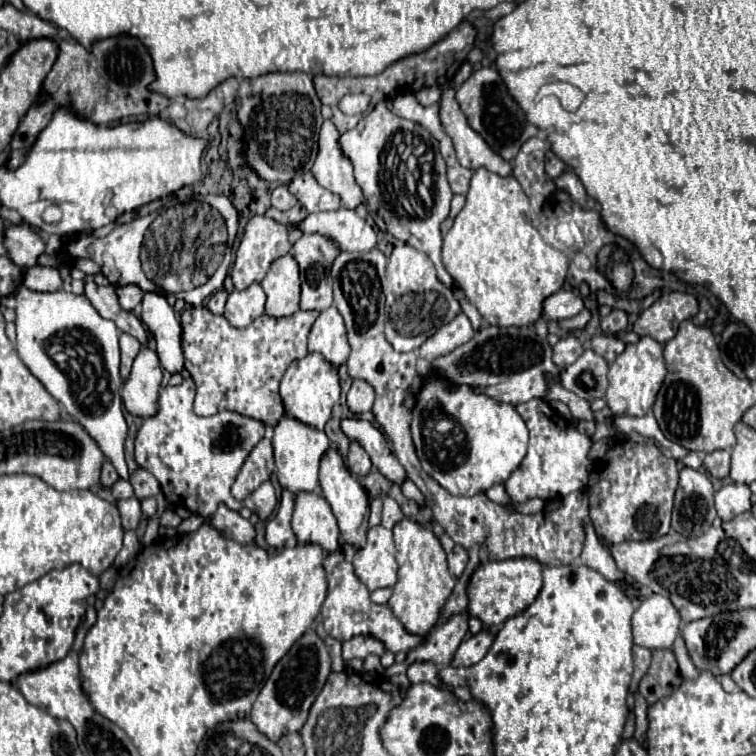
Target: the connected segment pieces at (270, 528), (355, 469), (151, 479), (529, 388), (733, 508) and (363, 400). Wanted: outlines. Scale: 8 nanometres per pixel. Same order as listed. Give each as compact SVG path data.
M282 491L280 507L266 523L266 541L268 541L268 545L272 545L276 549L296 545L296 537L294 537L292 527L290 527L292 513L294 513L294 495L290 491Z
M356 441L350 443L346 465L348 465L350 473L356 475L356 477L364 477L364 475L368 475L370 469L372 469L372 461L370 461L368 453L366 453L366 451L356 443Z
M141 467L131 475L130 483L132 484L134 495L139 501L148 497L155 497L161 491L159 482L157 488L157 479Z
M484 327L468 343L436 359L430 369L448 377L456 385L472 385L476 393L490 395L510 405L530 399L546 399L546 391L558 383L560 377L560 369L552 363L550 343L540 339L530 327Z
M738 483L722 485L716 493L718 517L722 521L730 521L734 515L750 511L752 509L750 497L752 497L752 493L750 493L748 485L738 485Z
M354 381L348 391L348 407L352 413L360 415L370 411L374 405L374 389L366 381Z

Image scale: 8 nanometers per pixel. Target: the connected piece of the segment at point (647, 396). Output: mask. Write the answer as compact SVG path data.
M642 337L634 345L626 345L624 353L616 357L608 371L608 391L606 403L612 413L616 415L630 415L630 417L644 417L652 411L654 399L662 387L666 375L666 365L662 357L662 347L652 337Z

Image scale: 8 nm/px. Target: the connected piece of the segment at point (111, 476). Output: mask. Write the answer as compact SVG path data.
M106 459L104 465L102 465L102 477L100 477L100 483L102 483L104 487L110 487L114 481L118 481L118 473L116 473L116 469L112 467L112 463Z

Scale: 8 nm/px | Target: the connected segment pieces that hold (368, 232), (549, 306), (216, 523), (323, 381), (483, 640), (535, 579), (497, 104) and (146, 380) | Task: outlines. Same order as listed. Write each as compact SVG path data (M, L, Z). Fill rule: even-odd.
M352 209L310 213L304 221L298 223L298 227L302 229L302 233L320 233L320 235L332 237L334 241L338 241L338 245L342 247L342 251L366 253L366 251L372 251L372 249L376 247L376 231L366 223L366 219L362 219L362 217L360 217L356 211L352 211Z
M560 289L558 293L550 295L546 301L544 301L544 319L550 321L550 319L570 319L574 315L578 315L580 311L584 309L584 301L578 293L570 291L570 289Z
M220 505L216 509L216 513L210 517L210 525L216 527L224 537L234 539L234 541L238 541L242 545L254 543L254 537L256 537L254 525L248 519L240 517L238 511L228 509L226 505Z
M308 353L304 359L294 361L286 375L280 381L280 397L286 409L286 415L292 419L302 421L304 425L310 425L314 429L324 429L326 421L330 419L334 403L340 399L340 383L338 383L338 371L322 359L318 353Z
M488 629L472 635L470 639L462 641L462 645L458 647L454 659L452 659L452 667L470 667L470 665L476 665L478 661L482 661L482 657L488 653L490 645L492 645L494 637Z
M530 557L506 559L506 561L488 561L482 563L470 577L468 611L474 617L480 617L486 627L500 627L508 617L522 613L538 595L542 581L542 563Z
M482 67L478 71L474 71L458 89L456 89L456 101L462 107L464 115L468 117L470 127L480 133L484 137L484 141L490 145L492 151L496 151L500 157L512 161L514 155L520 151L522 143L528 141L530 137L538 135L538 127L530 125L530 123L520 123L504 105L502 97L500 97L500 81L502 77L498 75L496 69L492 67ZM492 85L494 85L494 103L492 103Z
M142 347L134 359L130 377L122 387L122 403L132 415L154 415L158 389L162 383L162 365L150 347Z

